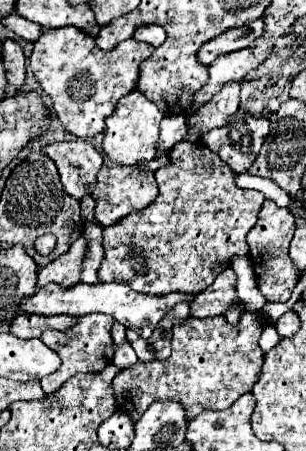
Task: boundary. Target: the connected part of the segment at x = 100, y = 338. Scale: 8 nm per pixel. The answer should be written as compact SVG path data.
M80 316L76 318L76 324L70 326L68 330L44 330L44 334L40 336L40 340L50 346L54 352L58 352L58 356L62 358L62 366L50 374L44 376L42 382L42 390L46 394L54 394L56 390L60 390L60 386L72 378L72 374L78 372L100 372L104 370L104 366L108 366L114 358L114 340L112 340L112 320L106 320L106 316Z

